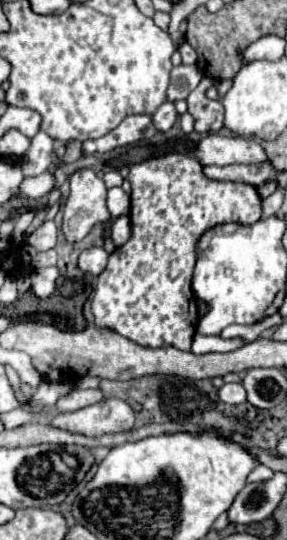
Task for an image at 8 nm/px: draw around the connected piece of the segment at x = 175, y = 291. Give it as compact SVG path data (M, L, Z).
M167 153L135 163L131 165L127 181L131 183L131 237L125 245L117 247L109 255L107 267L97 277L95 293L91 299L93 325L99 329L111 329L145 347L171 345L181 351L189 351L199 321L197 299L191 289L191 277L197 259L195 247L201 235L219 223L255 223L261 217L261 197L249 183L215 181L205 177L199 161L183 153Z

